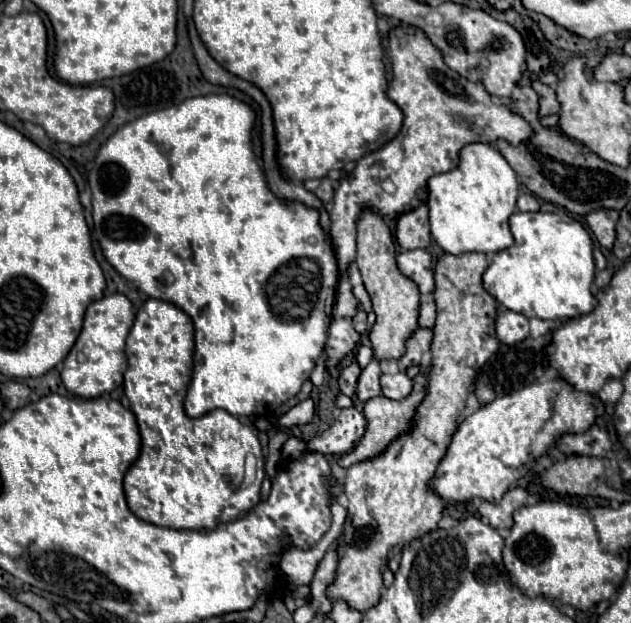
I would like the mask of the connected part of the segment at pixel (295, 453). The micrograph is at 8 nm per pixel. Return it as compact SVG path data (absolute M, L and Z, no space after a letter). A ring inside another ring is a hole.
M289 437L289 441L283 445L283 457L287 459L287 457L293 457L293 459L297 459L301 453L305 453L307 451L307 447L305 447L305 443L301 441L301 439L297 439L297 437Z

